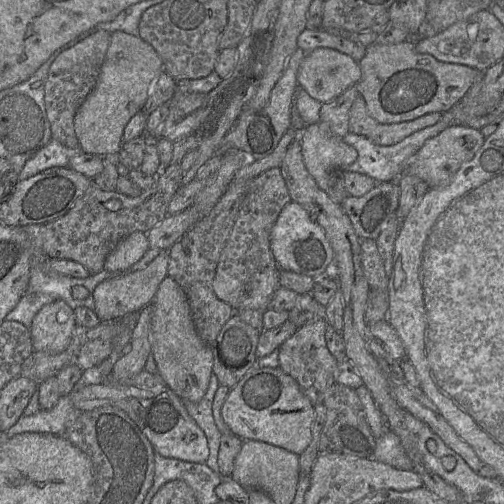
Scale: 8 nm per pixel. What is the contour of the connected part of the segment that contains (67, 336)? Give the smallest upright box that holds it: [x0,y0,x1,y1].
[29,302,76,353]

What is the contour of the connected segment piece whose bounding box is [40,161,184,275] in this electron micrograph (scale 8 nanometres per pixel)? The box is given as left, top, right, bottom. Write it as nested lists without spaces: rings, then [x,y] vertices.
[[[180,161],[170,164],[166,169],[161,169],[160,165],[158,172],[154,175],[156,175],[155,184],[151,188],[143,190],[136,197],[127,196],[117,191],[105,191],[93,184],[66,214],[44,224],[40,233],[40,249],[49,258],[73,260],[82,264],[92,275],[103,271],[107,256],[121,240],[137,231],[148,233],[168,216],[169,203],[180,188],[184,175]]]

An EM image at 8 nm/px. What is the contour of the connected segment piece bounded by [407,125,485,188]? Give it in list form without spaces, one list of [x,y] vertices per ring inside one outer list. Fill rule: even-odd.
[[[468,125],[450,126],[425,142],[411,159],[407,172],[422,179],[429,188],[445,186],[460,166],[474,157],[484,140],[484,135],[479,129]]]

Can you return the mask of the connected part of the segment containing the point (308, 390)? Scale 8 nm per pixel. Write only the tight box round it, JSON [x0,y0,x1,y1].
[278,318,339,405]

